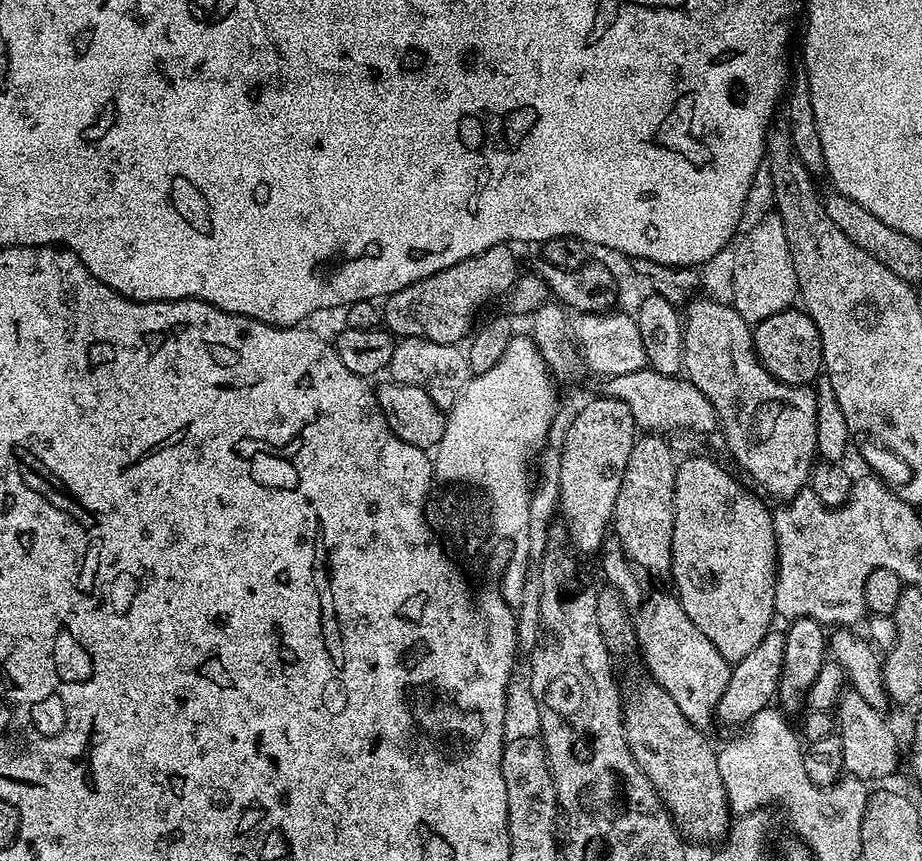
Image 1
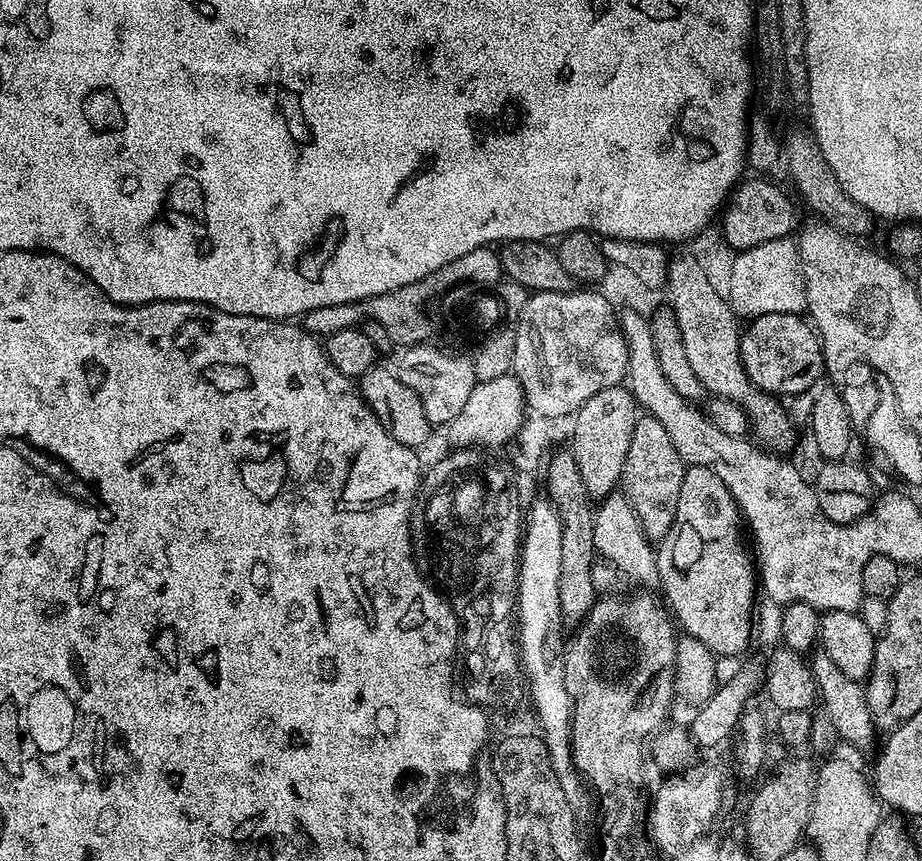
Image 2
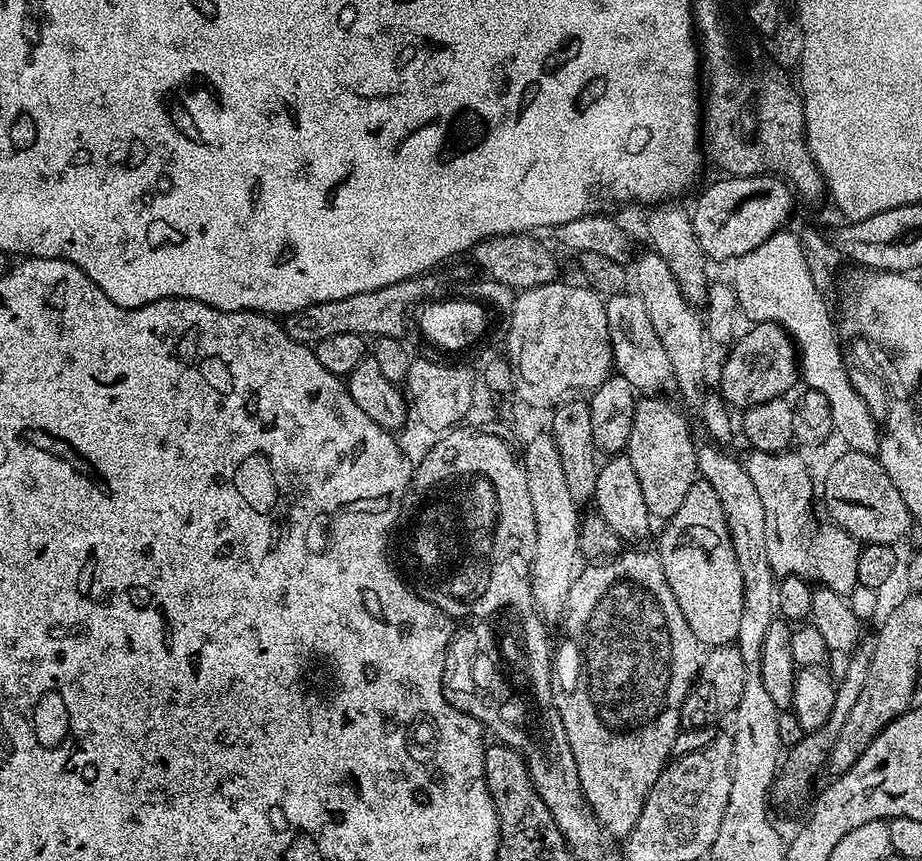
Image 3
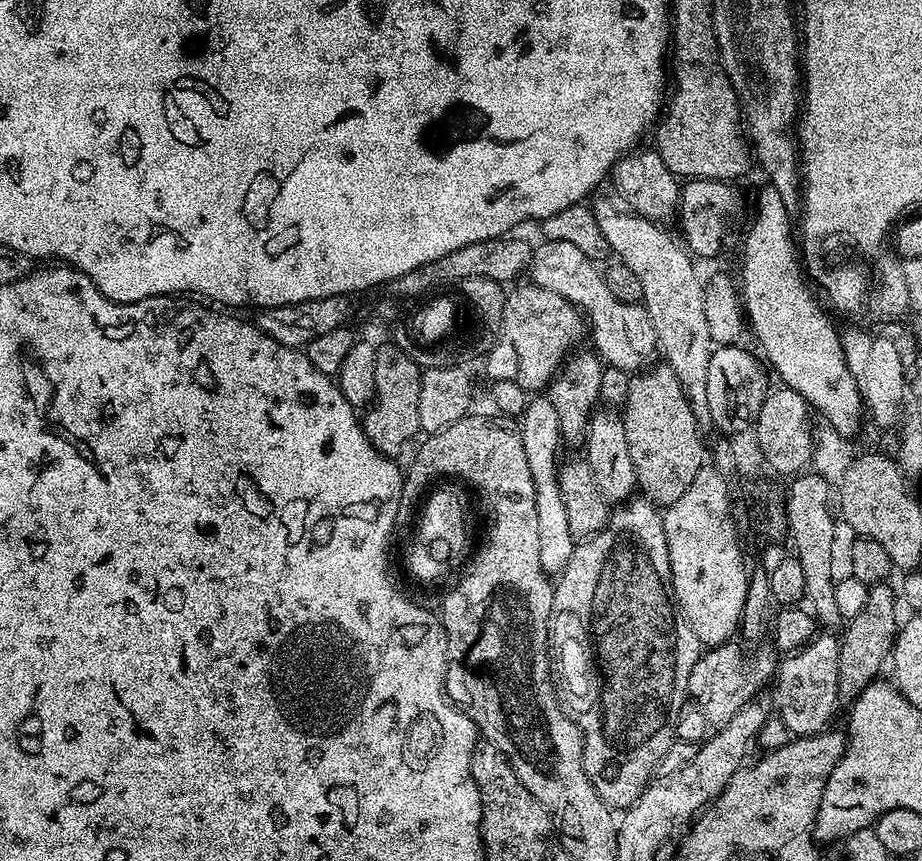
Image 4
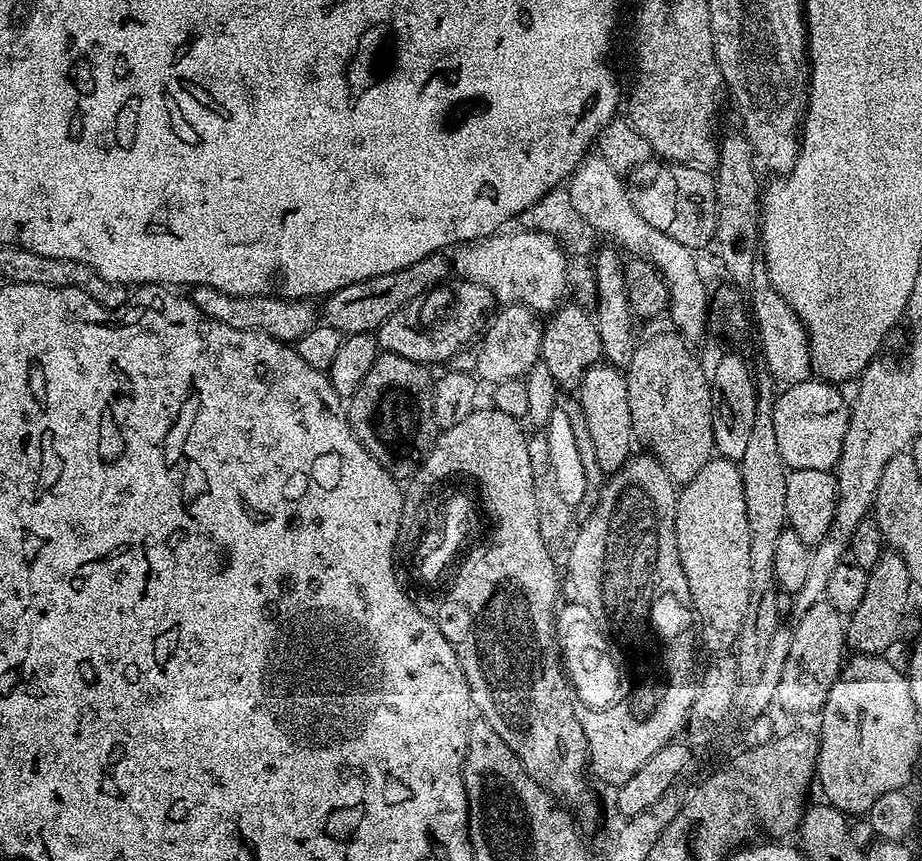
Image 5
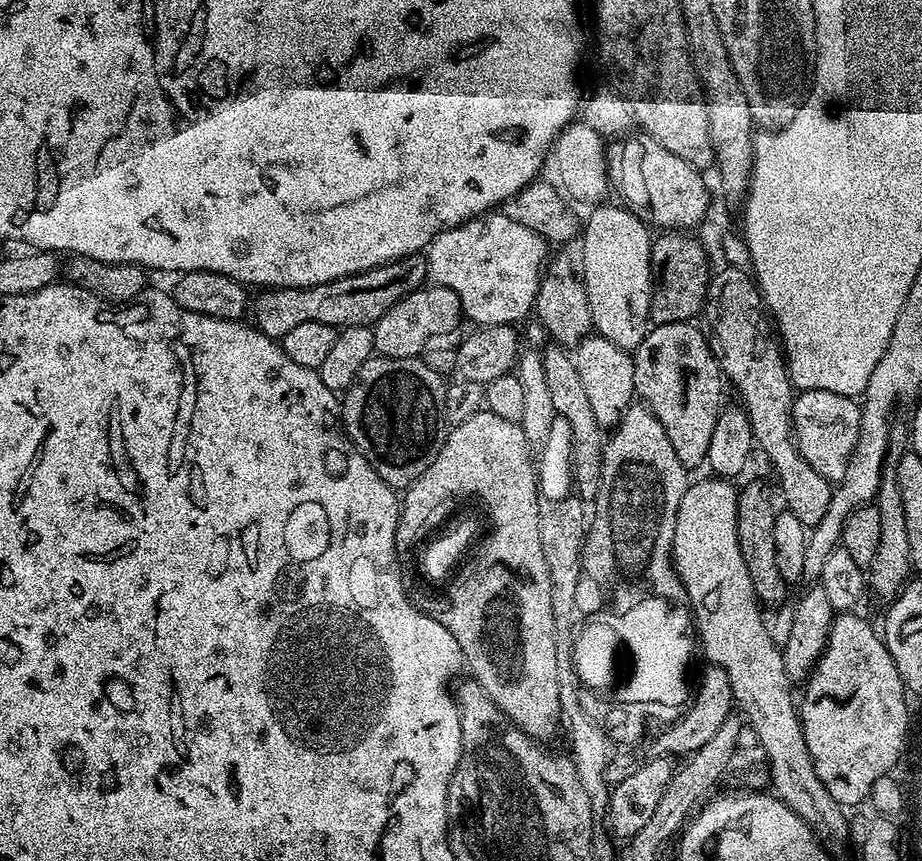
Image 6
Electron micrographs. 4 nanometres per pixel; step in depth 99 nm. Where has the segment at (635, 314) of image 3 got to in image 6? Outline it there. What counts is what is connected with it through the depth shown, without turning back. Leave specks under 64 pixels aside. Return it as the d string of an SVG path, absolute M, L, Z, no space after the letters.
M493 210L483 218L467 220L466 223L435 236L426 249L428 275L437 285L458 294L461 313L477 326L515 325L516 320L522 319L527 312L529 315L536 307L542 265L550 256L548 248L550 249L549 241L534 234L534 230L526 230L526 226L514 222L514 218L506 218L503 211Z

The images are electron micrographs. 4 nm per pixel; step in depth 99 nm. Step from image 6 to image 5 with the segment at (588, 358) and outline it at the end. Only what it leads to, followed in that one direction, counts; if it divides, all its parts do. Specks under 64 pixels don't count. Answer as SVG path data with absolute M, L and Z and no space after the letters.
M607 362L595 364L582 378L578 389L578 403L586 418L586 427L594 441L594 458L601 472L617 472L633 455L632 419L630 418L630 398L626 386L626 375L621 369L612 367Z

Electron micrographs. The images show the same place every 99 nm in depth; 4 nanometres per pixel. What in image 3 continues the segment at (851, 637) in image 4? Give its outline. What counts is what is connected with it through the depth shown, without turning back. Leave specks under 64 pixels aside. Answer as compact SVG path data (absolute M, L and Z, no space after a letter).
M863 650L851 653L849 660L852 661L845 666L844 677L838 680L836 684L834 710L830 710L830 718L826 718L826 726L822 726L822 730L804 733L804 737L793 748L787 749L776 773L775 803L777 800L780 804L800 804L804 799L807 801L813 795L812 783L815 782L820 767L823 769L832 757L832 751L838 742L838 734L842 730L842 726L846 726L846 718L850 718L850 710L854 710L854 702L858 702L858 694L862 694L862 686L866 686L869 657L869 653L867 651L863 652Z

